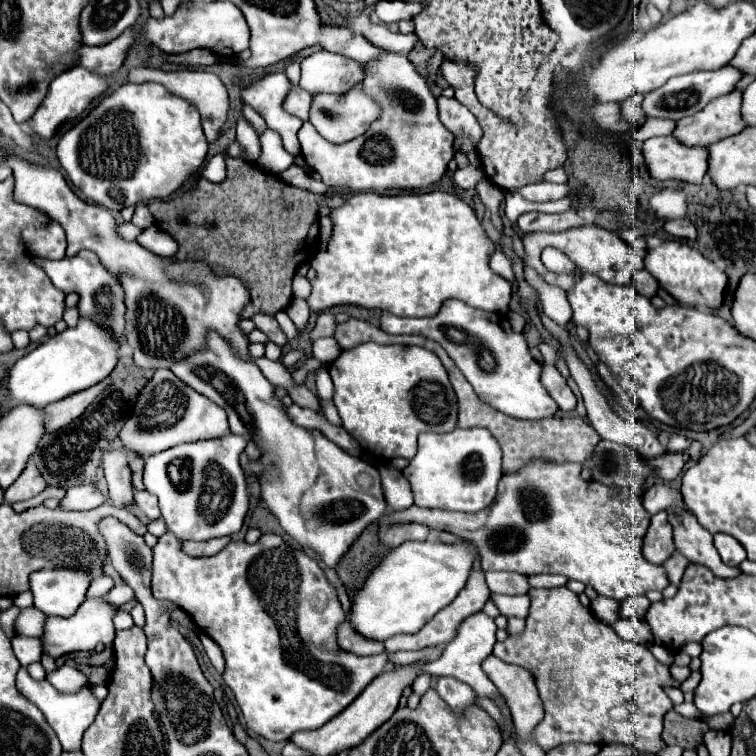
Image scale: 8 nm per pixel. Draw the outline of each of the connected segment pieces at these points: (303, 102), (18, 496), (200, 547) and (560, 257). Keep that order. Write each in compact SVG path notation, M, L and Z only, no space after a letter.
M292 86L288 98L284 100L284 108L286 108L286 112L298 116L300 120L308 120L310 106L312 106L312 96L308 96L308 92L304 92L304 90Z
M30 460L24 468L24 472L18 476L18 480L4 490L4 500L8 504L14 504L14 502L20 502L20 500L28 500L36 494L40 494L42 490L46 488L46 482L44 478L40 476L40 472L36 470L34 462Z
M230 536L212 538L212 540L206 540L206 542L182 542L182 550L184 550L188 556L214 556L214 554L218 554L228 542L230 542Z
M546 248L542 252L542 262L552 272L570 272L574 268L574 264L564 256L564 252L560 252L556 248Z

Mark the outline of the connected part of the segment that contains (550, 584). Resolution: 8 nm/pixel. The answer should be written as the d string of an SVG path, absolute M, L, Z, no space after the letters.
M536 574L530 576L530 586L534 588L556 588L556 586L566 586L568 578L562 574Z

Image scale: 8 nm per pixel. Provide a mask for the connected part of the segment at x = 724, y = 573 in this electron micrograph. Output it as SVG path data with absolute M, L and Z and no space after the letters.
M666 508L666 512L672 524L674 544L680 554L684 554L690 562L706 566L708 570L712 570L714 576L720 578L732 578L742 574L740 568L730 568L720 560L710 532L698 524L692 512L684 508Z

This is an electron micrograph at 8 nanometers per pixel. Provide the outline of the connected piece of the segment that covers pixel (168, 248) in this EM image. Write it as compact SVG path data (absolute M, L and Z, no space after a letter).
M158 226L144 228L142 234L136 238L136 242L140 246L144 246L146 250L154 252L156 256L174 256L178 250L178 244L166 232L162 232Z

